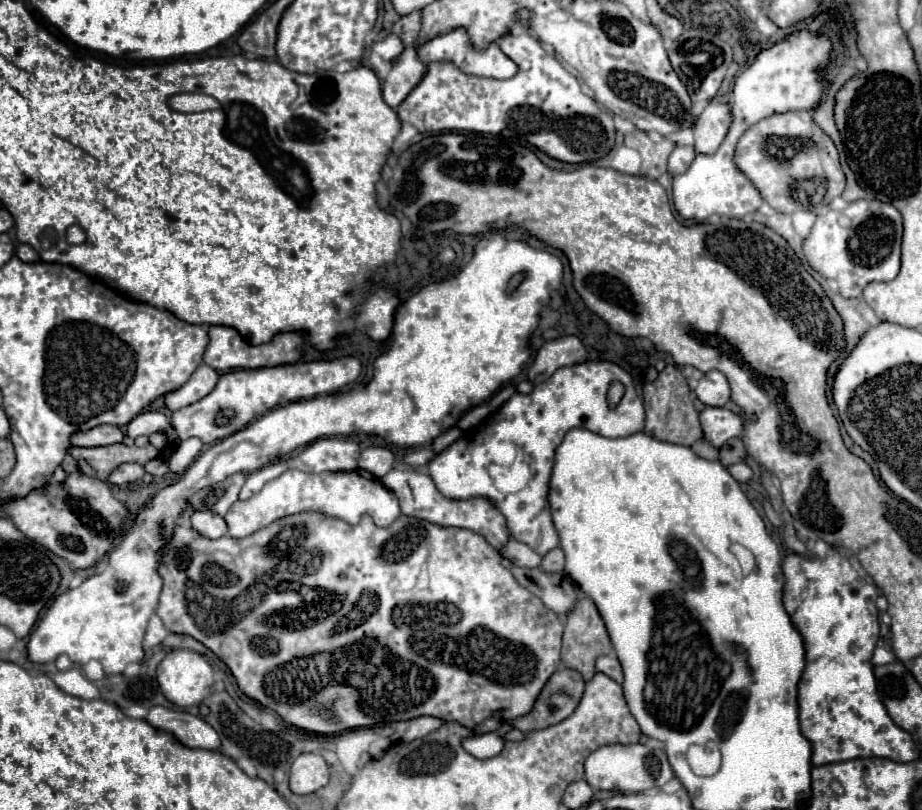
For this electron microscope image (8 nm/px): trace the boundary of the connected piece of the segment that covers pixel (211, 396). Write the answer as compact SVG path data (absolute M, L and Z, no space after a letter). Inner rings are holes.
M343 356L333 360L313 360L303 362L295 366L277 366L277 368L259 368L259 370L233 370L227 374L221 374L217 386L213 392L209 392L199 402L185 406L181 410L175 410L171 414L171 424L175 426L181 440L187 440L191 436L201 438L203 444L213 444L217 440L223 440L225 436L241 430L245 424L249 424L253 418L269 412L271 408L283 404L283 402L295 402L303 398L313 398L319 394L333 394L345 384L353 382L361 372L361 362L355 356ZM225 408L233 410L233 418L229 424L217 426L215 418Z

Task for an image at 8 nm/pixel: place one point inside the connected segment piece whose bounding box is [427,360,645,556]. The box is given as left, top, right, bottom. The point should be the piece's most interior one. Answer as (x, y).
(507, 459)

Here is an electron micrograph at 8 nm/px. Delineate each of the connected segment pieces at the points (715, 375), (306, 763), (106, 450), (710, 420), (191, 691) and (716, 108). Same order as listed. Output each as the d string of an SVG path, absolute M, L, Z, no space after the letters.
M711 370L695 386L695 396L705 406L725 406L729 402L729 382L719 370Z
M299 754L291 764L289 786L295 794L311 794L329 782L329 766L319 754Z
M113 444L113 446L101 446L101 448L69 446L67 452L77 460L79 470L83 474L89 474L99 480L107 480L107 476L123 462L137 462L143 466L149 460L159 456L159 452L151 444L143 448L125 446L125 444Z
M705 408L699 414L703 436L715 446L721 448L729 438L743 434L743 418L725 408Z
M171 650L157 668L157 682L169 702L189 708L209 694L213 670L208 660L193 650Z
M709 102L693 126L695 152L715 154L729 130L729 124L731 124L729 106L721 102Z

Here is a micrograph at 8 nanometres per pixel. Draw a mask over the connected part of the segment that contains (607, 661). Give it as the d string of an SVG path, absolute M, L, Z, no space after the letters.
M601 656L599 660L597 660L597 670L599 672L603 672L603 674L607 674L609 678L613 678L615 682L623 682L623 672L621 672L621 664L619 664L619 660L615 658L615 656Z

